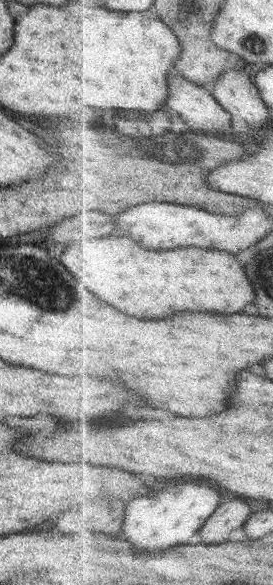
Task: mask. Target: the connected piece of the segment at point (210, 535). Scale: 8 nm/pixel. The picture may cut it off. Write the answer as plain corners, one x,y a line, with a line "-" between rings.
223,501
221,507
203,525
200,531
205,544
221,544
229,541
229,535
239,529
245,528
249,518
255,513
247,501

